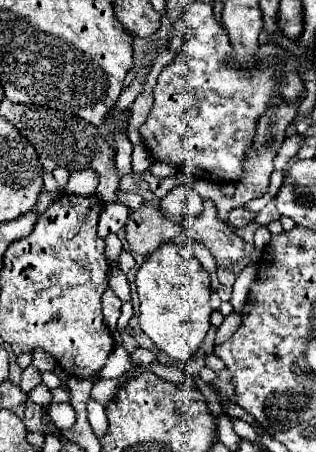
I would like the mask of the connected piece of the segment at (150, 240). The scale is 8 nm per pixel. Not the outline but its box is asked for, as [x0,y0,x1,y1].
[126,204,182,256]

